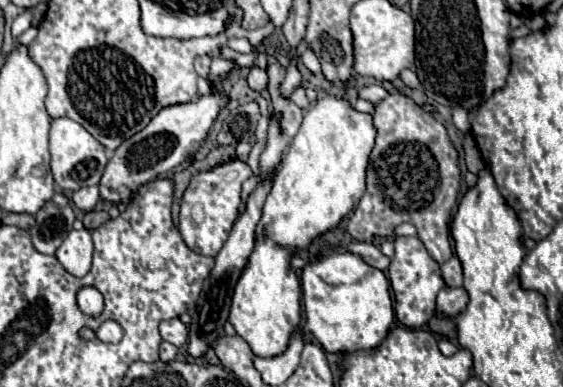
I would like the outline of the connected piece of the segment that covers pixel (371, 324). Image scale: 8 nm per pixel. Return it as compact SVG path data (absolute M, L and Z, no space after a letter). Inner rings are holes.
M327 248L321 260L311 260L303 268L301 288L307 326L325 352L351 354L377 348L385 340L393 324L389 282L381 270L367 266L357 254Z

